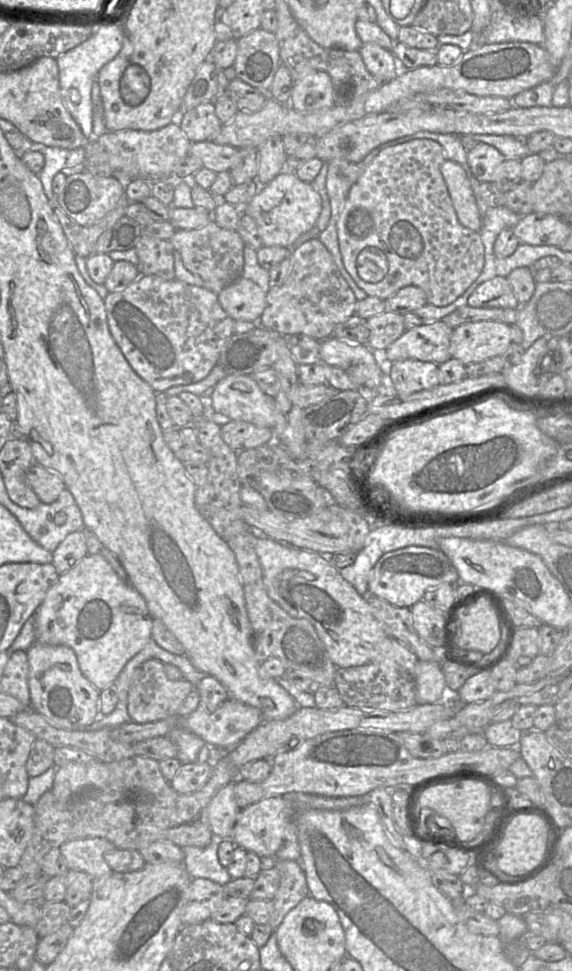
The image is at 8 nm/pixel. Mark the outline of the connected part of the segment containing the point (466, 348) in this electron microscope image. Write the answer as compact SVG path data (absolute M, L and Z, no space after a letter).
M478 321L453 329L451 356L465 365L502 356L512 343L510 325L497 321Z

